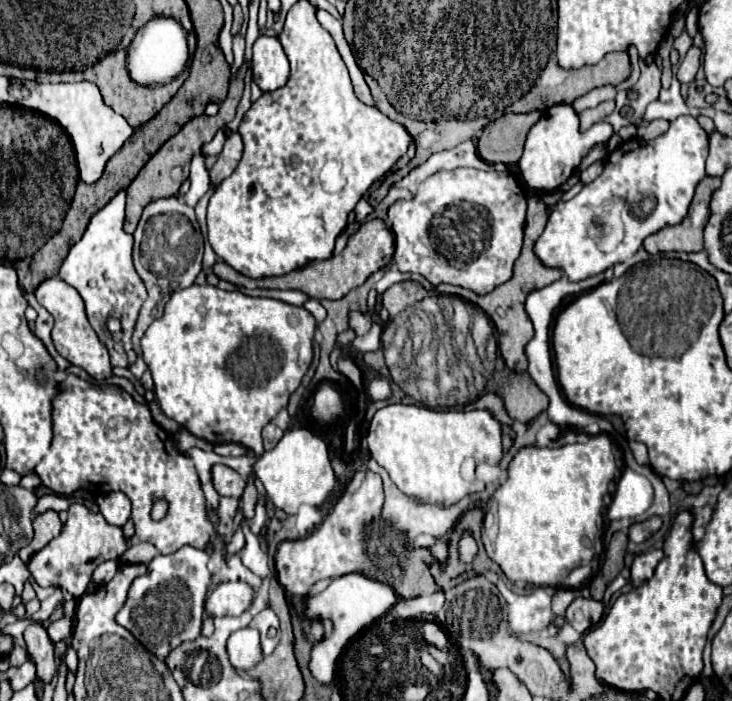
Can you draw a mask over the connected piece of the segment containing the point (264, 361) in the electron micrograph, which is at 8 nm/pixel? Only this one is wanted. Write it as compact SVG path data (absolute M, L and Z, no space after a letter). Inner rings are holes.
M193 284L177 290L165 304L165 312L155 320L141 338L143 360L149 366L155 382L155 394L165 416L187 428L193 436L211 444L241 444L263 454L261 430L269 424L289 396L301 384L311 364L313 316L303 306L291 306L273 298L251 298L239 290L227 292L211 284ZM263 338L269 342L263 344ZM275 346L281 350L279 368L275 372Z

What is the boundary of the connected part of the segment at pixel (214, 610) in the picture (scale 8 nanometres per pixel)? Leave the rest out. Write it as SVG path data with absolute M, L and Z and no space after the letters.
M241 580L237 582L223 582L207 596L205 608L209 616L239 616L243 614L253 602L253 588Z

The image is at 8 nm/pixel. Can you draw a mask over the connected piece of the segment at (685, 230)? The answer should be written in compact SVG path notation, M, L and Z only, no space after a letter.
M685 218L677 226L663 228L653 236L645 238L645 250L649 254L657 252L699 252L703 250L703 230L693 228L691 220Z

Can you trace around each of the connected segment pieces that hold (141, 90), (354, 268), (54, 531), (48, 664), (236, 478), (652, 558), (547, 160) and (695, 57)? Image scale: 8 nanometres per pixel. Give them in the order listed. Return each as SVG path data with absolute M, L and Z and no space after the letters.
M117 50L117 52L111 52L109 56L105 56L101 62L97 62L95 66L87 68L85 72L79 74L79 80L89 80L89 82L95 82L97 88L101 90L101 96L105 100L107 106L111 106L117 114L121 114L133 128L139 128L143 126L145 122L149 122L175 94L177 90L183 86L183 82L187 80L187 70L177 76L173 82L169 84L163 84L163 86L141 86L137 84L131 76L129 76L129 70L127 70L127 62L125 62L125 56L127 52L125 50Z
M375 218L375 220L367 220L359 226L359 230L349 238L345 250L339 254L339 256L331 256L327 260L315 260L311 264L307 264L305 268L299 268L299 270L293 270L285 276L273 276L273 278L249 278L249 276L243 276L239 274L237 270L233 270L229 264L225 262L217 262L213 266L213 272L235 284L235 286L243 286L243 288L279 288L279 290L301 290L305 292L307 296L315 298L315 300L341 300L343 296L347 296L353 288L361 286L373 272L377 272L379 268L385 268L391 260L393 260L393 252L395 252L395 238L393 238L393 232L391 228Z
M57 512L39 514L39 516L35 518L35 522L33 522L33 528L35 528L35 536L33 536L31 544L19 550L19 558L23 560L23 564L27 564L29 558L31 558L35 552L39 552L43 546L47 546L55 536L59 536L59 532L61 532L61 522L59 522Z
M33 624L25 630L25 642L27 642L27 652L29 658L35 664L37 670L37 678L43 684L49 684L57 672L55 666L55 654L53 654L53 644L47 636L47 628L43 628L41 624Z
M213 466L213 484L221 496L241 498L245 490L245 478L225 466Z
M651 550L647 554L641 554L635 558L631 566L631 582L633 586L639 586L643 580L649 580L657 568L657 564L663 560L663 550Z
M557 104L553 108L547 108L541 116L541 120L529 130L523 156L519 160L519 170L535 192L551 192L559 188L575 168L581 164L581 156L587 156L587 152L597 146L605 144L613 136L613 128L607 122L593 124L589 130L579 130L579 117L570 104Z
M691 46L689 52L685 54L679 70L677 70L677 80L681 84L689 84L695 80L695 74L699 70L699 64L701 64L701 48L697 46Z

